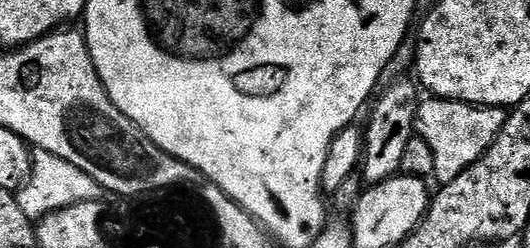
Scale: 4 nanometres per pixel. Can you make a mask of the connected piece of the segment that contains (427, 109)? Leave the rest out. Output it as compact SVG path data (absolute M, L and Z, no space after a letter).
M423 98L418 104L414 129L417 138L428 141L432 157L436 157L433 178L439 184L456 181L473 163L480 161L502 132L507 116L500 107L475 107L473 103L457 103L454 99Z

